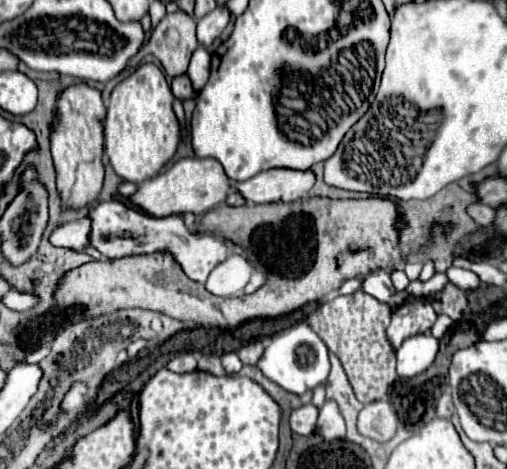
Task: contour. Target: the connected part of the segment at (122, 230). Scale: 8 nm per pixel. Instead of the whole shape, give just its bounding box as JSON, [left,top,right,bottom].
[89,200,227,284]

